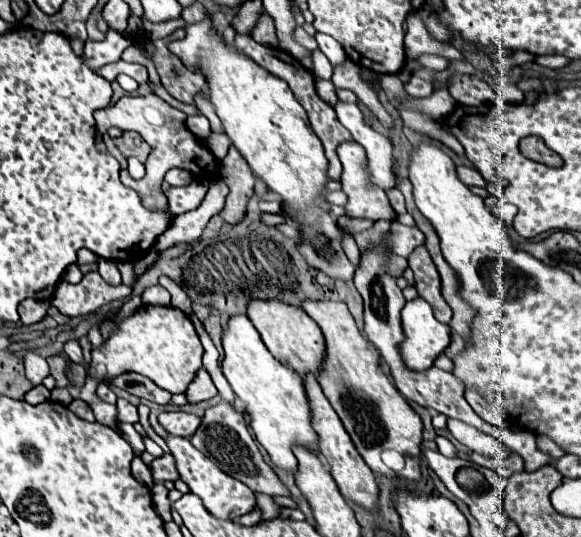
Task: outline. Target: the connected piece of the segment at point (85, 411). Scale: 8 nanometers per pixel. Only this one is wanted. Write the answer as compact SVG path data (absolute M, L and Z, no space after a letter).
M73 400L67 408L69 408L75 416L79 416L79 418L83 418L83 420L87 420L87 422L95 422L95 416L93 416L91 408L89 408L83 400Z

